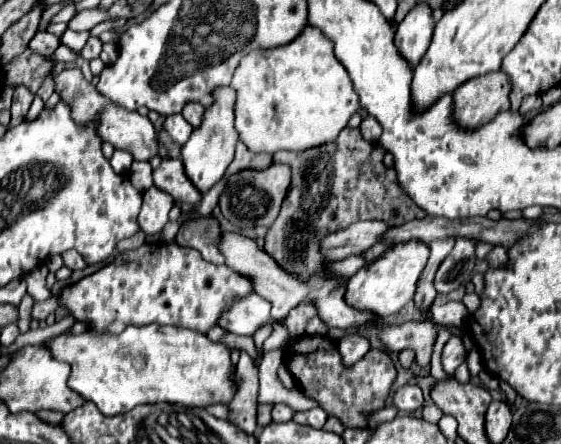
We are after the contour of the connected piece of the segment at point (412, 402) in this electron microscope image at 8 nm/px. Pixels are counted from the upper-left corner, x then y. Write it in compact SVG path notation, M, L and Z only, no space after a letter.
M402 386L400 390L396 390L396 394L392 396L392 402L398 410L404 412L412 412L416 408L424 406L424 398L422 398L422 390L418 386Z

